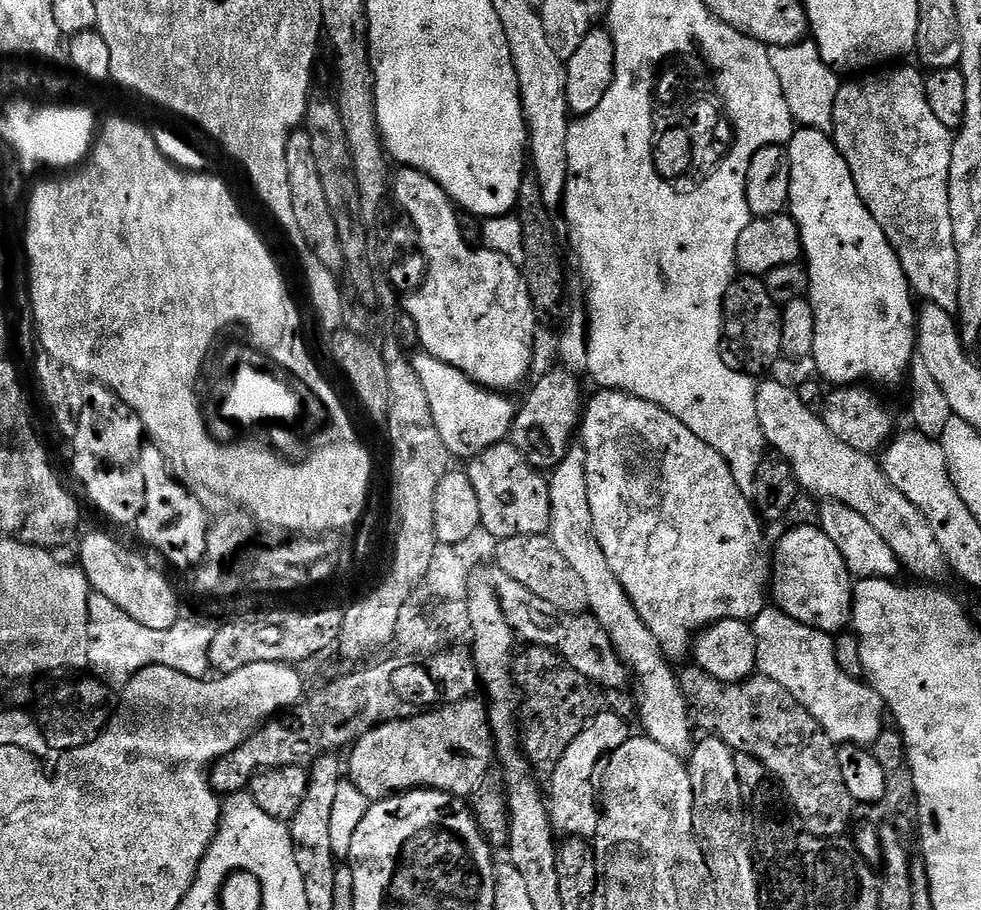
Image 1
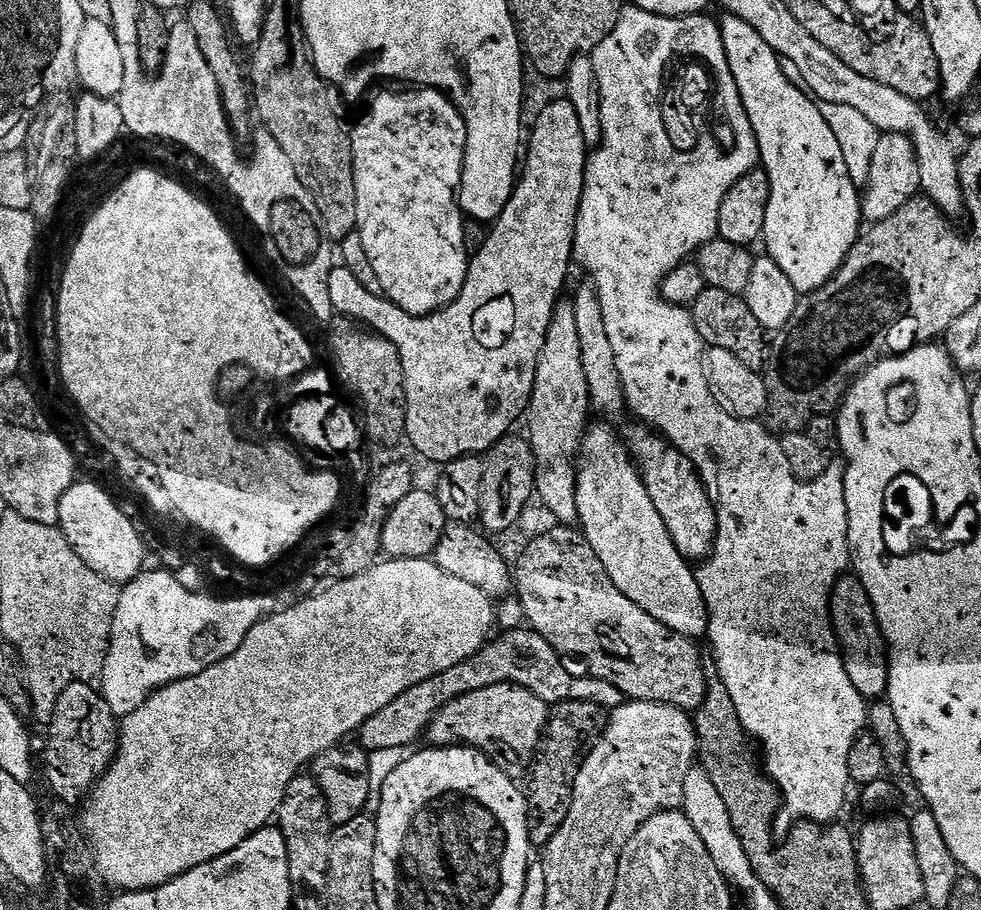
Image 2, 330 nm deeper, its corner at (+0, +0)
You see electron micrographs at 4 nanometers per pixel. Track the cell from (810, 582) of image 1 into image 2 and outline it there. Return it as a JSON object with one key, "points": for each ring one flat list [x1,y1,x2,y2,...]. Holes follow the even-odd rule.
{"points":[[852,574,841,576,832,592,831,606,832,626,840,641,844,669,846,674,850,674,850,682,854,682,854,690,866,698,883,697,888,691,888,654,876,611,868,600,862,582]]}

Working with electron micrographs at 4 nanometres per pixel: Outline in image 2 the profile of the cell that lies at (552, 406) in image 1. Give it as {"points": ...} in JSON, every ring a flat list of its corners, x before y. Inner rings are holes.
{"points":[[509,434,488,449,484,460,484,477,482,486,484,493,480,499,479,523,483,531,508,532,520,520,524,507,534,500,536,487,536,459,532,453,532,445,527,439,524,440,517,434]]}

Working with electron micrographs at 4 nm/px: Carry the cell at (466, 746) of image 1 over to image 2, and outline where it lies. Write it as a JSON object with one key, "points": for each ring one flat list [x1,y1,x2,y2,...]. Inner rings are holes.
{"points":[[499,684,486,686,486,690,474,690,474,694,462,694,462,698,454,698,438,712,428,723,426,740,429,745,437,748,477,748,485,756,498,765,507,776,513,778,527,777,532,761,536,758,536,747,540,744,545,728,548,727,550,706,538,694,526,690,517,684]]}

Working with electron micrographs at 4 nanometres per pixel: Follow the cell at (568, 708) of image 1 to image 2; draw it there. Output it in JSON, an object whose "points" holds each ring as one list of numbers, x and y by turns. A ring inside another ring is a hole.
{"points":[[567,700,551,709,548,727,540,737,536,758,532,761,526,777,526,799,530,813,528,830,537,845,547,846,554,834,558,834,562,822,566,822,580,767,584,765,584,759,591,754,592,747,602,738,609,715,609,709,581,700]]}

